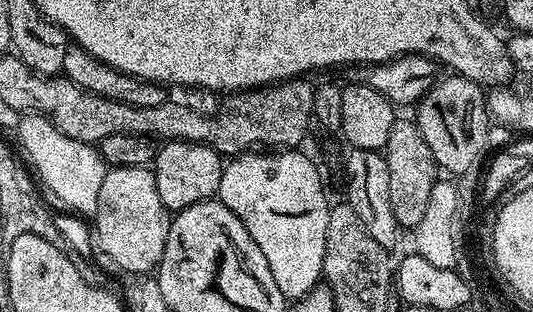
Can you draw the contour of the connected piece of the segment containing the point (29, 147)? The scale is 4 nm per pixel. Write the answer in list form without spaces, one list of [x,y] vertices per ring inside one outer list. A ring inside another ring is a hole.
[[[27,114],[20,120],[23,121],[19,124],[18,147],[21,152],[23,147],[22,155],[29,161],[38,183],[44,189],[47,187],[64,204],[62,206],[64,209],[83,218],[94,217],[97,198],[101,198],[101,182],[105,182],[108,170],[108,165],[103,163],[103,155],[99,153],[98,147],[94,144],[77,142],[77,138],[69,138],[69,134],[61,134],[55,123],[45,116]]]

